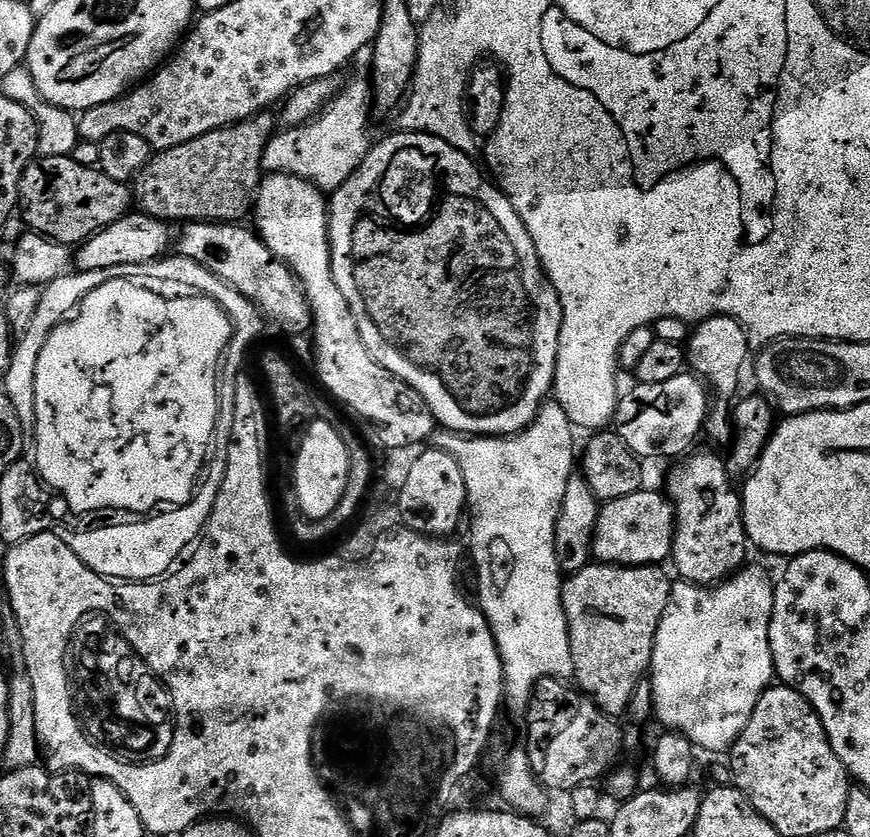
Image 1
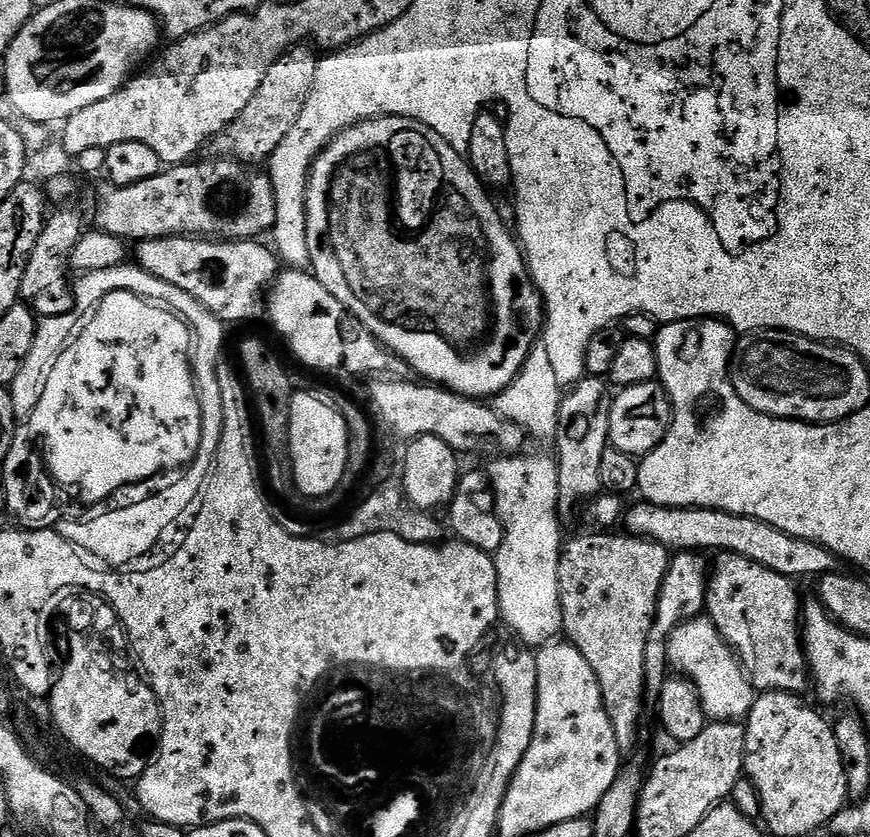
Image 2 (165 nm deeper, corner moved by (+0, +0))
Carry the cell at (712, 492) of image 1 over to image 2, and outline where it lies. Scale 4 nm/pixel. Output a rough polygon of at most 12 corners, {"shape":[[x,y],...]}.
{"shape":[[715,558],[707,619],[757,691],[804,693],[795,583]]}

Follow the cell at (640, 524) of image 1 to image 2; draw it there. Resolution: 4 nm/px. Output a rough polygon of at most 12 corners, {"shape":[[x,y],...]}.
{"shape":[[631,505],[631,535],[673,553],[716,548],[774,574],[819,578],[838,557],[717,508]]}

